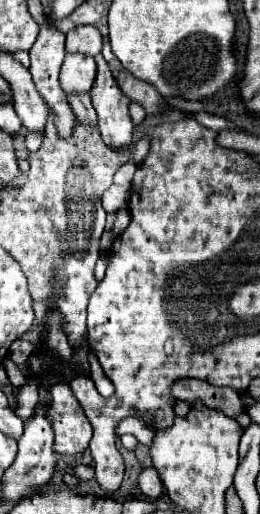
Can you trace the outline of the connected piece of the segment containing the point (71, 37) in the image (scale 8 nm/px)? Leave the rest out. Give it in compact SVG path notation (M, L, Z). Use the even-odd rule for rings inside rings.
M80 25L66 35L66 51L68 53L84 53L98 55L102 51L102 35L92 25Z

